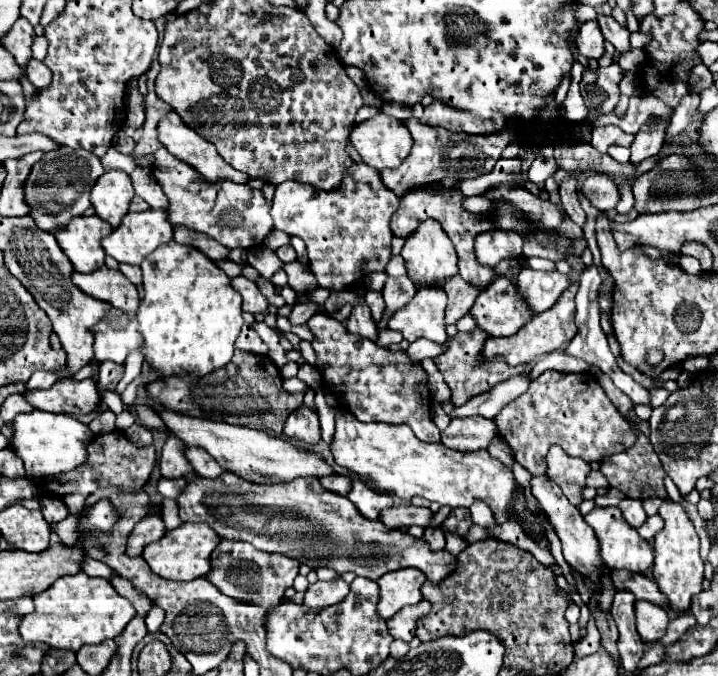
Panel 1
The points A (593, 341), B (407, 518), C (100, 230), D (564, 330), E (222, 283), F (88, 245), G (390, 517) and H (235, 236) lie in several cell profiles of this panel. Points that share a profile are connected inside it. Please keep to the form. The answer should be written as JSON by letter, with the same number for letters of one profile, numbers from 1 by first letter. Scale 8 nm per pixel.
{"A":1,"B":2,"C":3,"D":4,"E":5,"F":3,"G":2,"H":6}

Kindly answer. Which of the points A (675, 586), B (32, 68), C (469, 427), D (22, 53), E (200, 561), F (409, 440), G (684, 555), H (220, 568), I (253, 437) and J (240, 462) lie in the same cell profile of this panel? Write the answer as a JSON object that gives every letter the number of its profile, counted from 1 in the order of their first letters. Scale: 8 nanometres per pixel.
{"A":1,"B":2,"C":3,"D":4,"E":5,"F":6,"G":1,"H":7,"I":8,"J":8}

